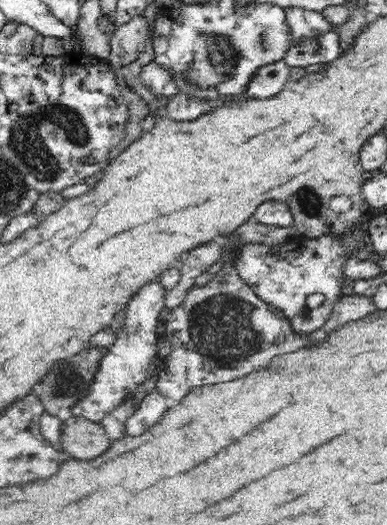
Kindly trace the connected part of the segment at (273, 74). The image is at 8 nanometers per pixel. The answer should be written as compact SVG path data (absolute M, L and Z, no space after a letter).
M284 59L267 63L257 70L257 74L251 78L251 82L243 98L268 97L281 90L283 83L289 79L290 66Z

